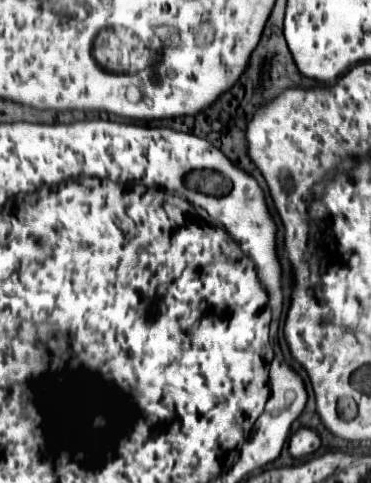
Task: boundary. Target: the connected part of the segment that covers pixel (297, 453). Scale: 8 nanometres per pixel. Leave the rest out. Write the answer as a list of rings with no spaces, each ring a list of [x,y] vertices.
[[[298,428],[290,436],[288,448],[290,448],[290,454],[294,458],[304,458],[304,456],[308,456],[308,454],[312,454],[312,452],[316,452],[320,448],[320,438],[310,428]]]

